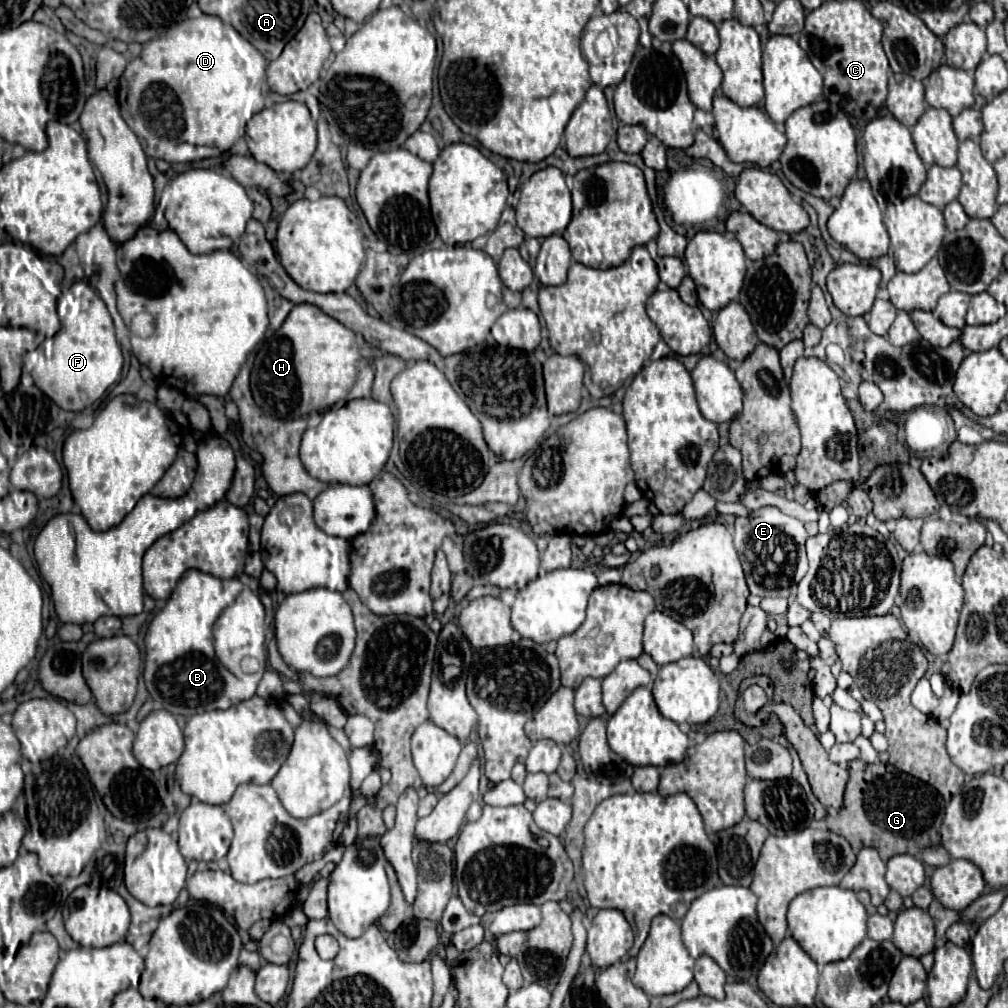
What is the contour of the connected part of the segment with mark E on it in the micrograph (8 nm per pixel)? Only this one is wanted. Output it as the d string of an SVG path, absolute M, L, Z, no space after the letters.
M760 507L748 517L734 521L734 547L740 555L746 583L752 595L758 597L790 597L796 593L796 583L804 575L804 523L782 513L778 507Z

